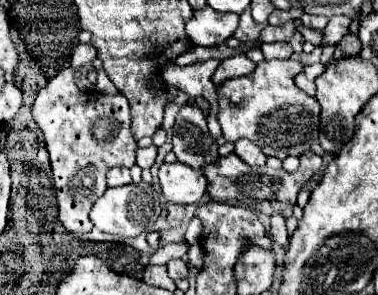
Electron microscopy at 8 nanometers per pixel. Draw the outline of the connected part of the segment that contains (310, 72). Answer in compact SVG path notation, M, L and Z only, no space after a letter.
M309 64L305 66L297 76L295 76L295 84L305 90L309 96L315 96L315 78L319 74L325 72L325 66L323 64Z

